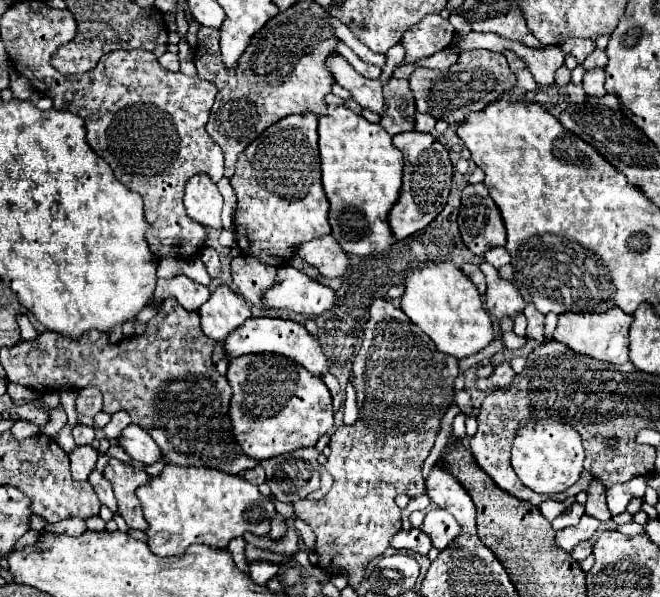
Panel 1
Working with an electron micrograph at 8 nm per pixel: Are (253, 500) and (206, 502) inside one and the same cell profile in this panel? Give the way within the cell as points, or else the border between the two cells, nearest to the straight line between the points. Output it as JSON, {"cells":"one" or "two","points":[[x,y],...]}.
{"cells":"one","points":[[229,499]]}

